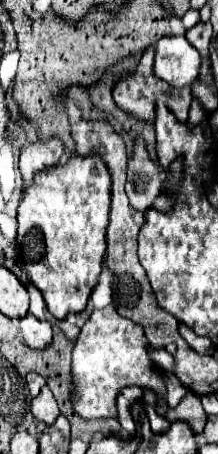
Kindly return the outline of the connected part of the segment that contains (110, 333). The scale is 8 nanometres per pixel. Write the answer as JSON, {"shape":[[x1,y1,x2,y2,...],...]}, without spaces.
{"shape":[[112,304,102,310,94,310,90,314,90,318,84,324,84,328,80,330,80,336,72,350,72,404,74,404,74,410,78,416,82,416,86,420,88,418,116,418,116,394,124,386,152,388,158,394,156,412,160,416,166,414,166,402,164,402,166,386,164,386,164,380,162,380,156,364,150,360,150,356,146,352,146,344,148,344,148,340,144,338,144,330,136,322,122,318]]}

